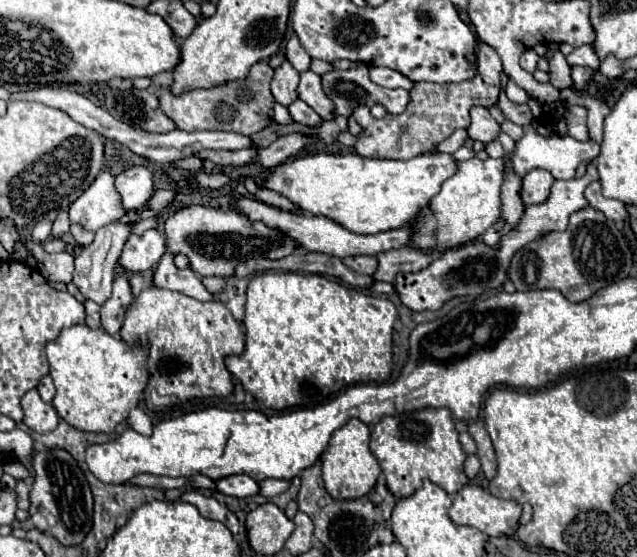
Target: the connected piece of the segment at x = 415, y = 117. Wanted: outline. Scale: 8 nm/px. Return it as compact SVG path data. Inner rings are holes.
M477 74L473 80L459 82L459 84L443 84L435 86L431 82L417 82L411 90L411 104L407 112L399 116L387 114L385 118L377 120L371 116L369 108L355 108L353 118L357 118L359 126L365 130L365 134L359 136L359 142L355 144L355 150L359 156L365 158L387 158L387 160L409 160L413 156L425 154L439 146L445 138L449 138L457 128L469 126L469 108L473 104L489 108L495 102L495 96L499 96L499 86L489 86L481 80Z

